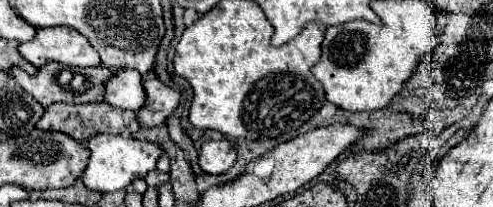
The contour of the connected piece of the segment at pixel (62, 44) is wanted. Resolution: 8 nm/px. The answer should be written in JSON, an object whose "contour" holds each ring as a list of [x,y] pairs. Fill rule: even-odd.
{"contour":[[[49,27],[37,29],[35,39],[21,43],[19,53],[33,63],[37,69],[49,61],[59,61],[73,67],[95,67],[101,65],[99,53],[91,43],[71,27]]]}

